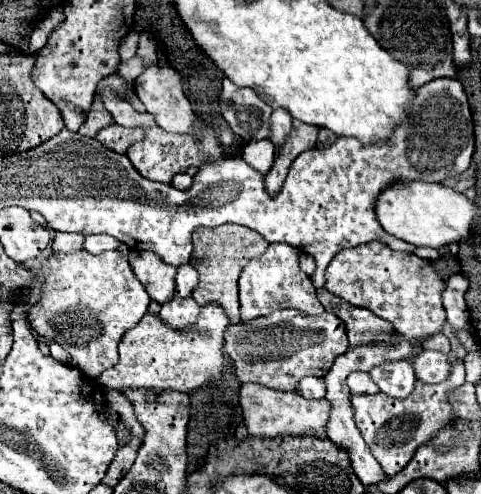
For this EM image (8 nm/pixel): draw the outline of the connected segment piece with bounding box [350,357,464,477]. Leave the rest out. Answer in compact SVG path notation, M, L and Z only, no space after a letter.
M456 357L450 359L452 359L452 373L446 381L436 385L416 381L414 391L404 399L394 399L384 393L352 395L350 405L354 409L354 423L388 477L404 469L420 445L430 443L440 433L442 427L452 423L456 411L448 401L448 393L464 383L464 363L458 361Z

